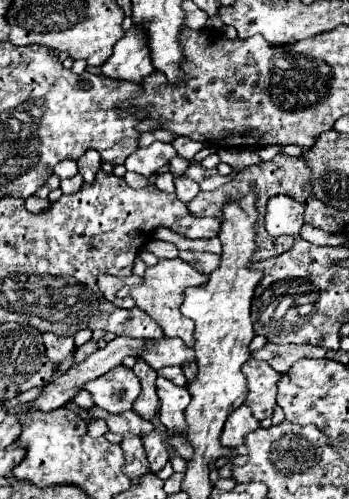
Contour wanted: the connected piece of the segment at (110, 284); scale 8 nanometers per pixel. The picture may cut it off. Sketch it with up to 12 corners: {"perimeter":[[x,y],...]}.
{"perimeter":[[98,276],[104,298],[118,308],[134,308],[134,300],[118,298],[122,286],[142,284],[142,276]]}

